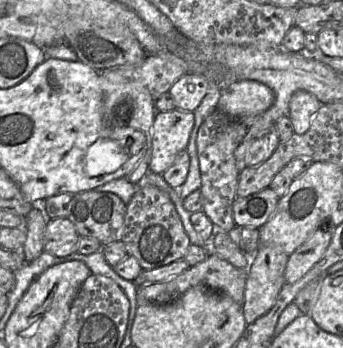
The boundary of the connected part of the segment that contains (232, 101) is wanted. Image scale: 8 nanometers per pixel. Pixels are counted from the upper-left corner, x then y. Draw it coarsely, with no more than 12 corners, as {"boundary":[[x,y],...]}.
{"boundary":[[255,80],[223,87],[217,109],[248,121],[268,110],[275,95]]}

